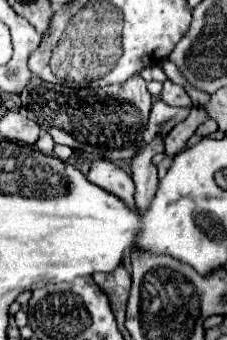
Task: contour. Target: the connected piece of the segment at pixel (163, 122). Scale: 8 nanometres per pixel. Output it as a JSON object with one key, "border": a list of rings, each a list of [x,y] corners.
{"border":[[[155,100],[150,111],[147,130],[143,134],[143,140],[149,144],[158,134],[165,136],[173,126],[185,120],[189,116],[189,108],[173,108],[161,100]]]}

